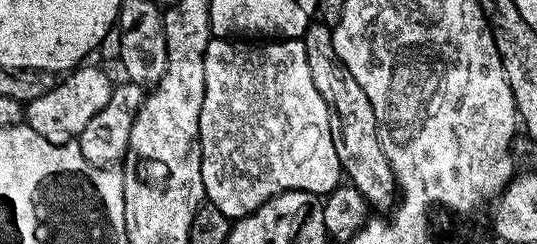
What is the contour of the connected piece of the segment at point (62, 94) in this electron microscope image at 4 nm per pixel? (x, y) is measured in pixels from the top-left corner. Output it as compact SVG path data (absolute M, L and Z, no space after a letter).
M79 66L65 73L55 83L54 88L48 90L48 94L41 98L32 98L32 102L25 105L24 122L29 128L36 130L40 138L48 138L48 142L53 144L77 141L84 126L88 126L88 122L92 122L92 117L100 114L108 98L112 98L116 87L115 81L110 81L109 74L101 72L98 68L86 67Z

